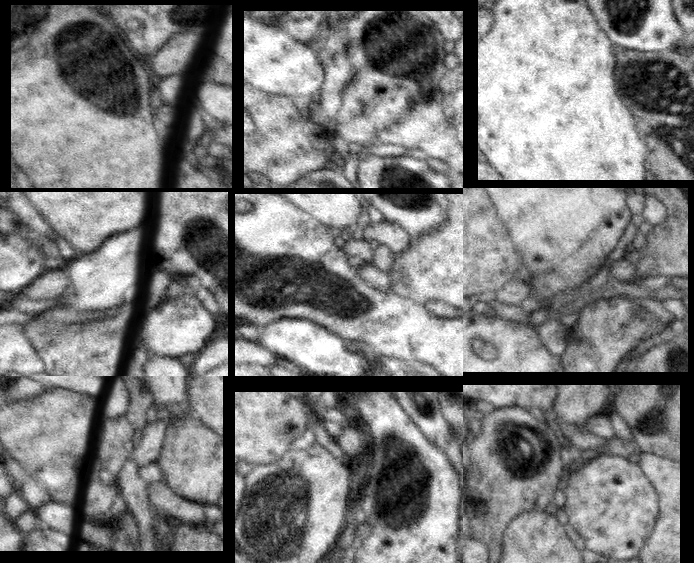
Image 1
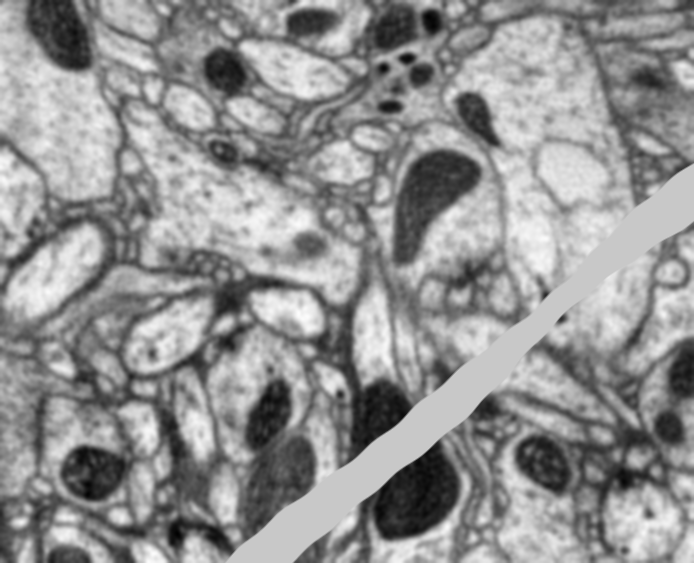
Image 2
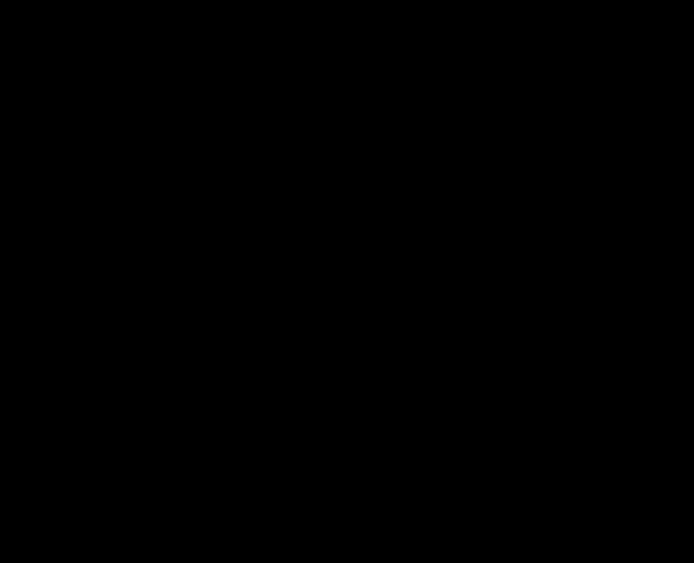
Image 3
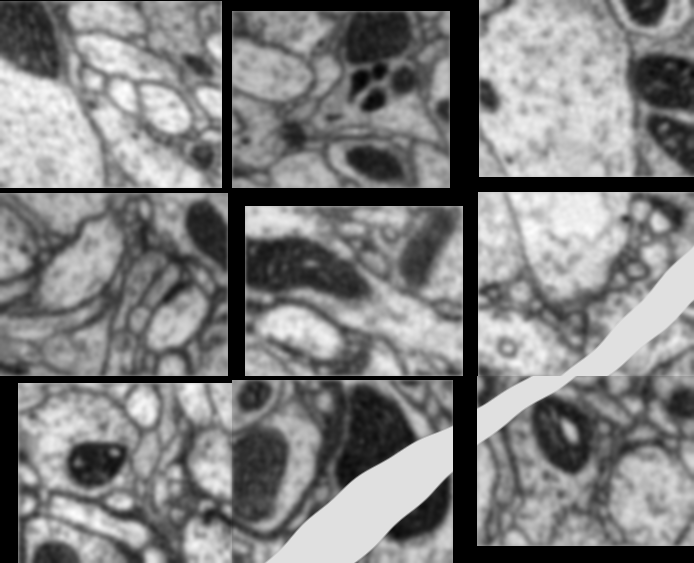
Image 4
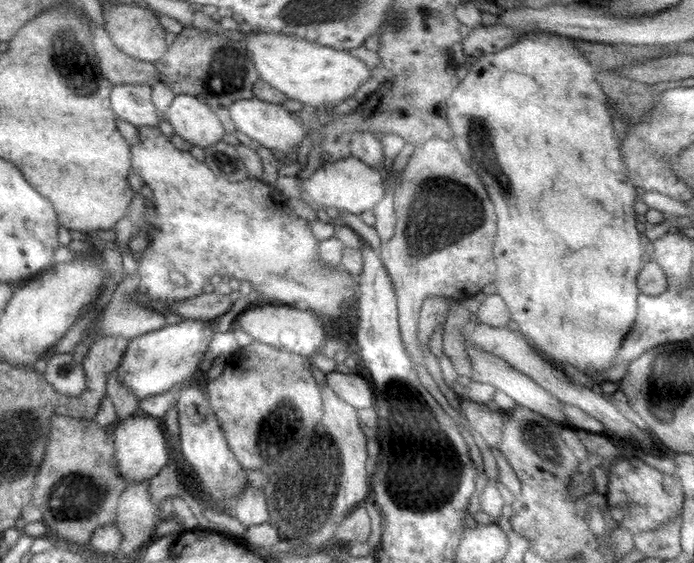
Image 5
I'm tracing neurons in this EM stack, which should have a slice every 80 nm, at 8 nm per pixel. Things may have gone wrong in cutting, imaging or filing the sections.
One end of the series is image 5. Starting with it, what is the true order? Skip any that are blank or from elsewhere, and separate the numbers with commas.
5, 2, 4, 1

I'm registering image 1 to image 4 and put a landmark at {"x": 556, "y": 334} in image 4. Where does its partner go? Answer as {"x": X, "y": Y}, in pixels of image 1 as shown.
{"x": 542, "y": 344}

